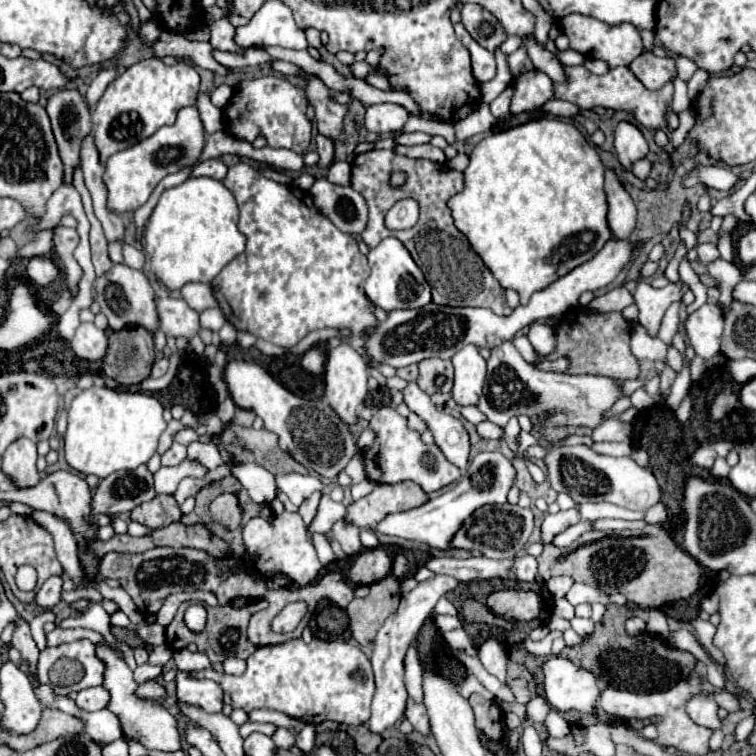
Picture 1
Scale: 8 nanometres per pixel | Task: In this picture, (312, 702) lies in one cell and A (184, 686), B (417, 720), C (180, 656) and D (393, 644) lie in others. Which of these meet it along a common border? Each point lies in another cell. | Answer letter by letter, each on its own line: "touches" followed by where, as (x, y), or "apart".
A: touches (208, 679)
B: apart
C: touches (199, 669)
D: touches (375, 688)

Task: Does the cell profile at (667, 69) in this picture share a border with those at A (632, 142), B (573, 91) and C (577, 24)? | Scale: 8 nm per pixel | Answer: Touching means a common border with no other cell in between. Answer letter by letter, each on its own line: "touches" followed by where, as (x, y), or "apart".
A: apart
B: touches (643, 83)
C: touches (637, 57)

